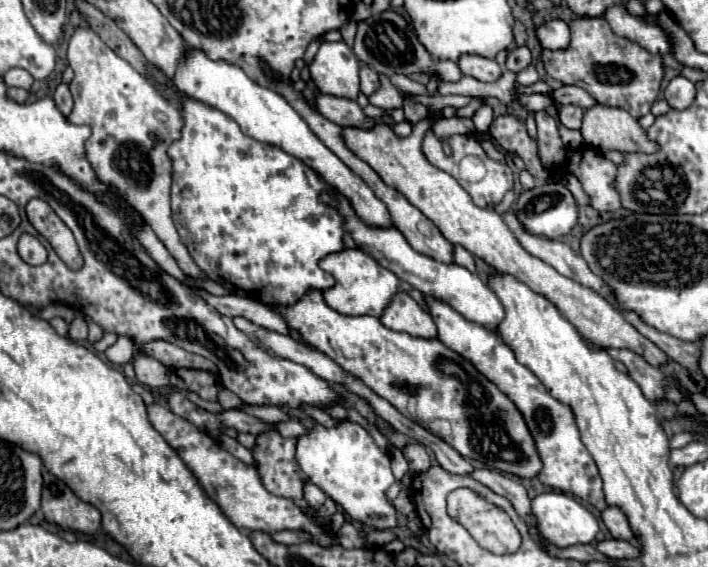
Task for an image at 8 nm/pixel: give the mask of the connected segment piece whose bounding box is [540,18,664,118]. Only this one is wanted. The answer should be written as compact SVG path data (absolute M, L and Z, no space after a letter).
M576 18L568 26L572 34L568 48L556 52L540 52L546 72L562 84L584 88L598 104L624 108L634 118L648 114L664 78L662 56L650 54L636 42L618 38L616 34L612 34L610 24L604 18Z

